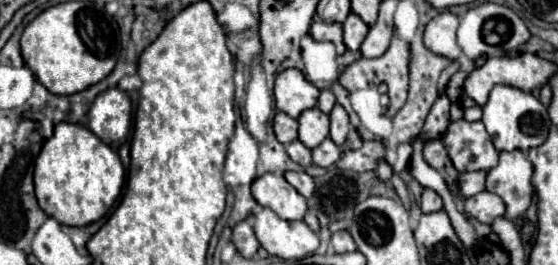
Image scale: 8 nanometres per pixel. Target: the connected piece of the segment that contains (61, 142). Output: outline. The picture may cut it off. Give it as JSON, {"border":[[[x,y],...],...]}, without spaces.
{"border":[[[61,122],[35,162],[35,194],[41,210],[65,226],[87,226],[105,216],[121,194],[125,170],[119,154],[87,126]]]}

